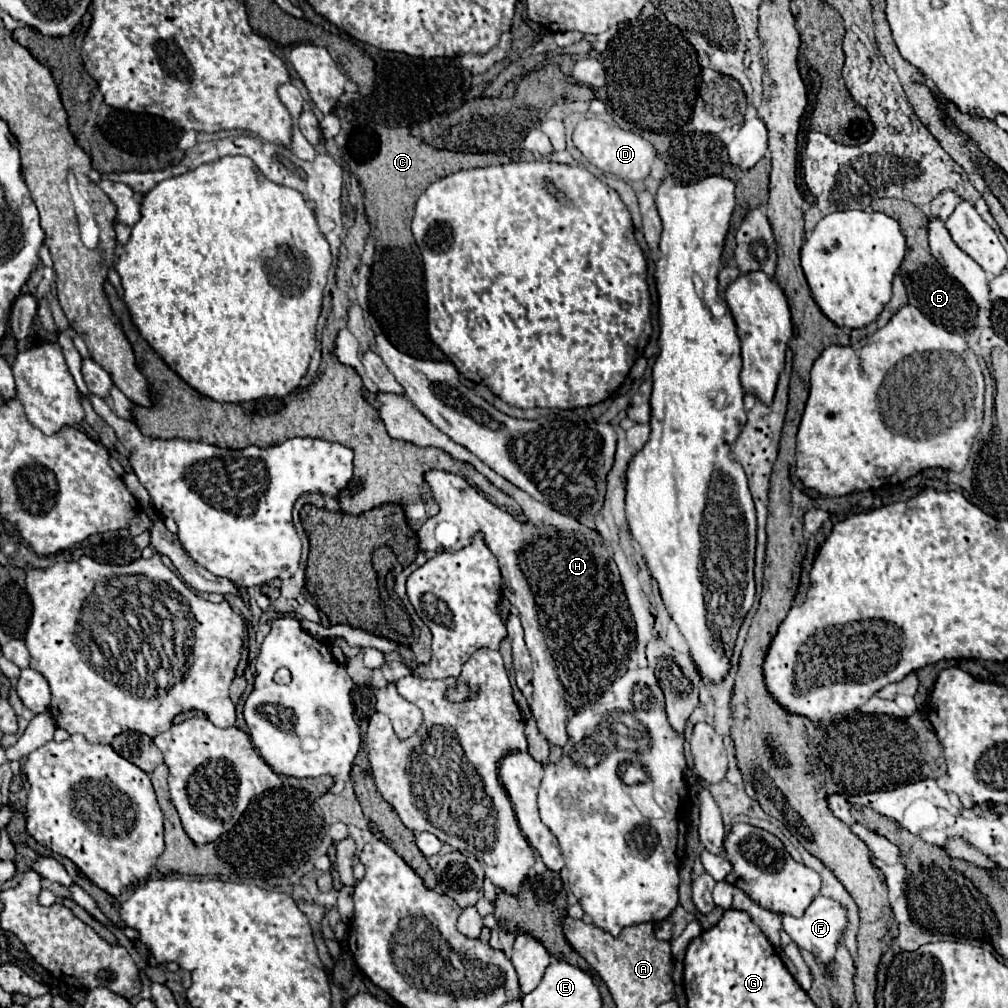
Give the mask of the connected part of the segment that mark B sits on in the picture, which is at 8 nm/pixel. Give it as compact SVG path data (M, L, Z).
M875 198L871 202L871 208L877 212L883 212L891 218L895 218L901 226L901 232L905 234L907 240L907 254L905 254L905 264L901 264L899 274L903 276L903 284L907 288L909 304L913 304L913 298L917 300L917 308L935 324L947 328L949 332L957 334L967 334L973 330L975 318L977 318L977 306L965 292L965 288L945 272L945 268L933 260L927 244L927 228L925 228L925 212L919 210L915 204L899 198Z

